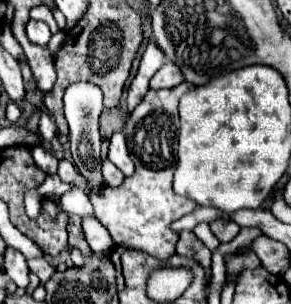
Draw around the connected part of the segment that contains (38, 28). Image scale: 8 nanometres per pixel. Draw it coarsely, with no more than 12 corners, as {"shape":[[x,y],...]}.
{"shape":[[43,21],[27,23],[27,37],[39,45],[51,39],[49,27]]}

